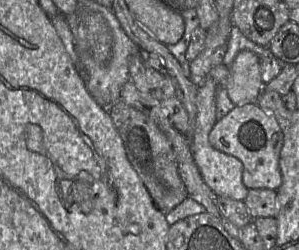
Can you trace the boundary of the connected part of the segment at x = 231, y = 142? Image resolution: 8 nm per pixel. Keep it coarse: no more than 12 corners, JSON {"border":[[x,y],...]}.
{"border":[[258,104],[235,106],[208,136],[243,164],[247,189],[277,190],[283,134]]}

